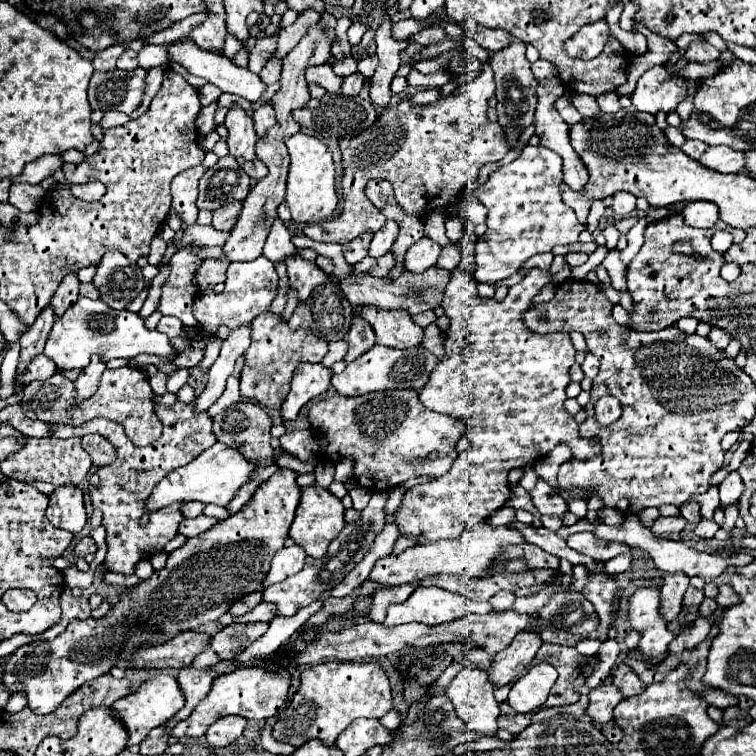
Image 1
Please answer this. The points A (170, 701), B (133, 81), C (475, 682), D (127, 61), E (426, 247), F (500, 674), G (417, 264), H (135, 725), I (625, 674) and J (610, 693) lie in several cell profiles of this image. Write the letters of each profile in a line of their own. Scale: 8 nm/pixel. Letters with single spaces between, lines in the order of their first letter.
A H
B
C
D
E G
F
I
J

